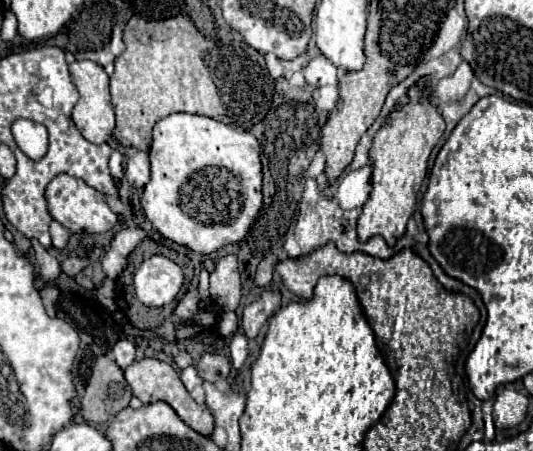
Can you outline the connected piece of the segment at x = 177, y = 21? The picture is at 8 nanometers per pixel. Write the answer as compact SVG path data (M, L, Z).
M174 16L162 22L146 22L142 18L130 18L124 28L124 44L126 50L116 58L116 72L110 78L110 94L112 106L116 110L116 128L114 138L122 146L132 146L136 150L150 150L152 142L152 126L160 118L166 118L174 112L188 112L214 118L218 122L226 122L228 126L250 130L254 124L264 120L270 110L274 80L266 70L266 62L262 54L254 48L244 46L218 46L216 42L204 38L190 18Z

